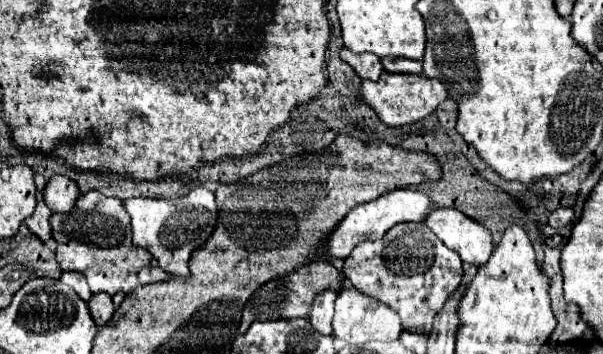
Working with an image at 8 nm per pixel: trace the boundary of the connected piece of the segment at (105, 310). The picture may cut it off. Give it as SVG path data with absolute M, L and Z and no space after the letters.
M104 292L92 294L88 306L90 306L90 316L94 318L94 322L96 322L98 326L104 326L104 324L112 318L112 314L114 314L114 310L116 310L114 304L112 304L112 296L108 296L108 294L104 294Z

